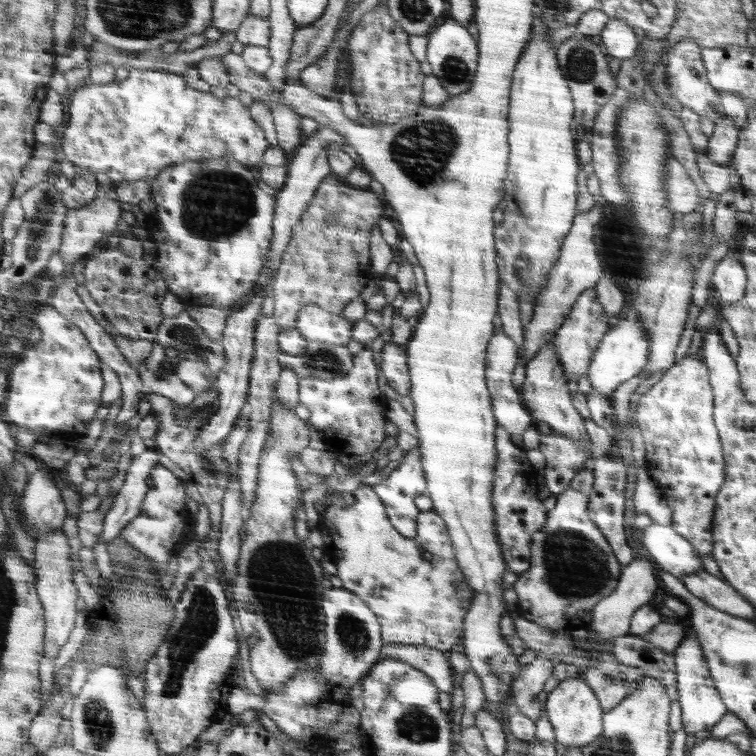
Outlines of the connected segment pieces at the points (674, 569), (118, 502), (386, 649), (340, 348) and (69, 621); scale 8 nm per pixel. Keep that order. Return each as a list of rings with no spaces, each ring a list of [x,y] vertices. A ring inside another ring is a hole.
[[[654,523],[642,533],[642,545],[655,559],[656,565],[675,578],[682,579],[705,570],[696,548],[671,526]]]
[[[158,448],[146,449],[140,455],[133,458],[133,462],[126,475],[126,480],[121,490],[117,494],[112,509],[108,512],[105,520],[105,532],[101,541],[110,543],[118,535],[122,535],[122,532],[137,518],[142,512],[142,502],[144,502],[144,496],[148,492],[148,480],[150,472],[160,465],[160,456],[162,453]]]
[[[424,643],[422,644],[392,644],[382,645],[377,663],[386,658],[400,660],[416,670],[421,670],[443,690],[451,693],[453,690],[453,669],[447,660],[447,655]]]
[[[307,341],[305,351],[292,355],[280,350],[278,363],[280,368],[290,367],[294,375],[300,379],[318,377],[330,379],[350,372],[352,356],[346,345],[332,345],[326,343],[314,344]]]
[[[63,530],[53,533],[48,539],[37,541],[36,566],[42,570],[42,582],[38,582],[38,590],[42,590],[42,603],[45,604],[46,650],[45,658],[54,660],[58,658],[62,646],[68,644],[72,630],[76,628],[78,620],[78,586],[74,584],[74,566],[70,560],[70,542]]]

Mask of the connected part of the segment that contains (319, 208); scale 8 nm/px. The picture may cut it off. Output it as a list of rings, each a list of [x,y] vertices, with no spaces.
[[[332,174],[318,186],[314,198],[308,202],[304,214],[300,216],[300,222],[292,228],[290,242],[276,272],[278,277],[274,285],[273,316],[281,331],[295,329],[298,313],[308,303],[317,301],[322,309],[342,313],[344,307],[360,295],[372,278],[369,253],[372,228],[384,216],[382,198],[374,192],[352,188]]]

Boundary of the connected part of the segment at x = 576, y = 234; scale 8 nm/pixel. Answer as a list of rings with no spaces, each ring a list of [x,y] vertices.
[[[596,202],[595,206],[588,211],[578,213],[574,218],[573,230],[565,238],[561,249],[558,264],[550,270],[548,284],[540,290],[537,302],[535,303],[536,312],[533,314],[532,321],[523,328],[524,346],[518,348],[518,358],[521,358],[523,364],[534,359],[534,355],[540,353],[540,349],[555,338],[563,323],[566,321],[567,314],[572,305],[576,302],[578,295],[585,290],[594,289],[596,282],[602,276],[602,264],[598,259],[596,244],[594,243],[594,229],[604,216],[604,203]]]

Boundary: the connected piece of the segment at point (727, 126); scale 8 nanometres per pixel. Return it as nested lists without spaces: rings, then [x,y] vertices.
[[[723,116],[717,121],[714,132],[708,140],[706,156],[715,163],[725,163],[731,160],[740,138],[738,127],[728,116]]]

